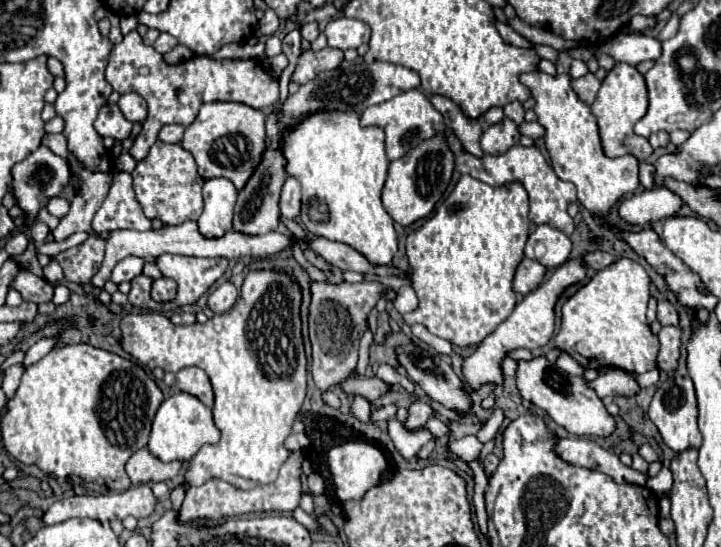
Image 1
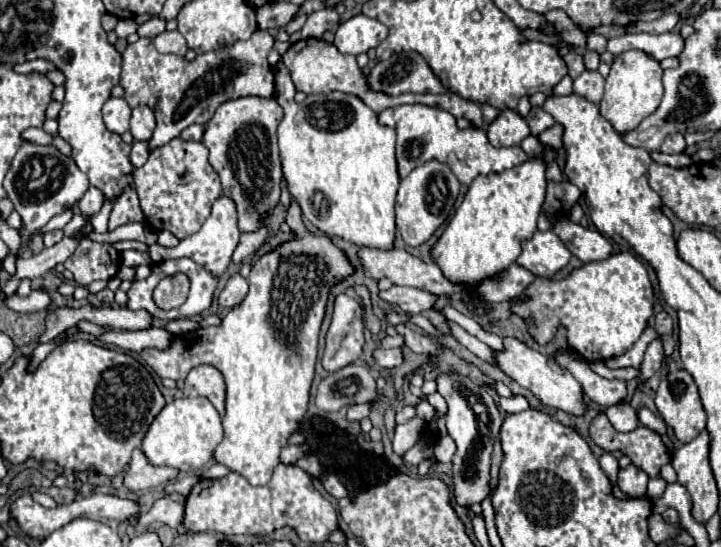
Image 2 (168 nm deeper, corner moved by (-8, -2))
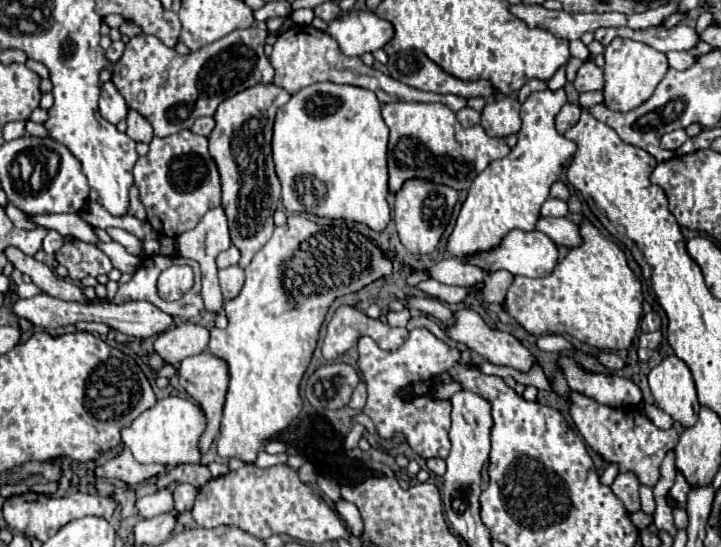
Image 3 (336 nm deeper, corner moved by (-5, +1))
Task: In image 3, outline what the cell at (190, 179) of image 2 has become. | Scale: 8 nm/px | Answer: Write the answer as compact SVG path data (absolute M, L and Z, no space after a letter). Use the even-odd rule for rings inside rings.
M181 130L165 138L153 138L149 154L141 156L133 168L135 186L141 192L141 202L147 210L147 222L169 238L197 226L211 208L221 206L221 184L215 160L209 154L207 138L191 130Z

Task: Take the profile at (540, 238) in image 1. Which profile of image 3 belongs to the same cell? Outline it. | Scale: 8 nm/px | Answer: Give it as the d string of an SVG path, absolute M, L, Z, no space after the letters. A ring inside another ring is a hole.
M511 230L499 242L499 246L495 246L491 250L485 250L485 252L477 252L477 254L465 256L463 262L465 264L471 264L471 266L477 266L477 268L481 268L481 270L485 270L489 274L491 272L497 272L497 270L507 270L513 276L543 278L543 276L549 276L553 272L553 266L557 264L557 258L559 258L557 246L555 246L555 242L547 234L541 234L539 230L531 230L531 232Z

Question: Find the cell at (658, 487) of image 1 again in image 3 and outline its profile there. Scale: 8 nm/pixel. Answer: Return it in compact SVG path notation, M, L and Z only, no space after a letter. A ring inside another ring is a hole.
M677 472L677 476L675 476L675 484L673 484L673 488L669 490L669 496L671 496L677 504L685 506L687 492L689 492L689 482L683 478L683 474L681 474L681 472Z

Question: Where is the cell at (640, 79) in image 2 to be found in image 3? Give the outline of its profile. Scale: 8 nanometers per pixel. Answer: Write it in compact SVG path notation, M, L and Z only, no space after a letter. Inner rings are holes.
M615 38L605 48L605 106L617 112L629 112L633 106L639 106L649 98L655 90L655 86L663 80L667 72L667 56L643 42L629 40L629 38Z

